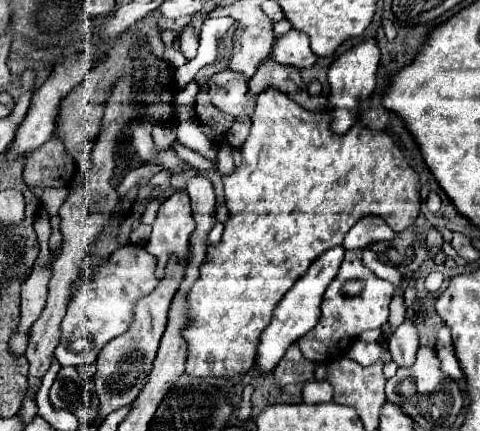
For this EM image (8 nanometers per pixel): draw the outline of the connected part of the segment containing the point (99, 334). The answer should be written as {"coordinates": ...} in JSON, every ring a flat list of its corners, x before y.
{"coordinates":[[129,243,119,247,107,261,103,261,93,279,79,285,63,317,61,343,55,349,55,357,61,365,79,367,93,363,107,341,119,337,119,333,125,333,133,321,135,301,151,293,151,289,157,285,153,269,155,257,151,257,143,247]]}

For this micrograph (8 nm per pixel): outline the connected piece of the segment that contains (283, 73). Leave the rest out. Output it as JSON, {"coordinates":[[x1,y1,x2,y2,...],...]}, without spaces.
{"coordinates":[[265,57,259,63,259,69,255,77,249,79,249,91,259,93,265,87,277,87,279,91,285,91,295,103,303,105,305,109,325,109,327,97,325,95,311,95,307,91,307,85,301,79,299,69,293,65,277,65,275,57]]}

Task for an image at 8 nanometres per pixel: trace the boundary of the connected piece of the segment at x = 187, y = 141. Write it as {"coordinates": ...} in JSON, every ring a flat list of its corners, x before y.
{"coordinates":[[183,105,177,109,179,123,177,123,177,141,193,151,199,151,211,161,217,161,217,147,199,131,199,123,193,117,195,107]]}

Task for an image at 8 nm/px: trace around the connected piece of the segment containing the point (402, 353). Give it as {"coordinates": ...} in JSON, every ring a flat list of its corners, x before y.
{"coordinates":[[405,319,395,333,389,337,389,351,393,361,399,367,411,367,415,363,415,353,419,349,419,337,417,337,417,329,415,323,411,319]]}

